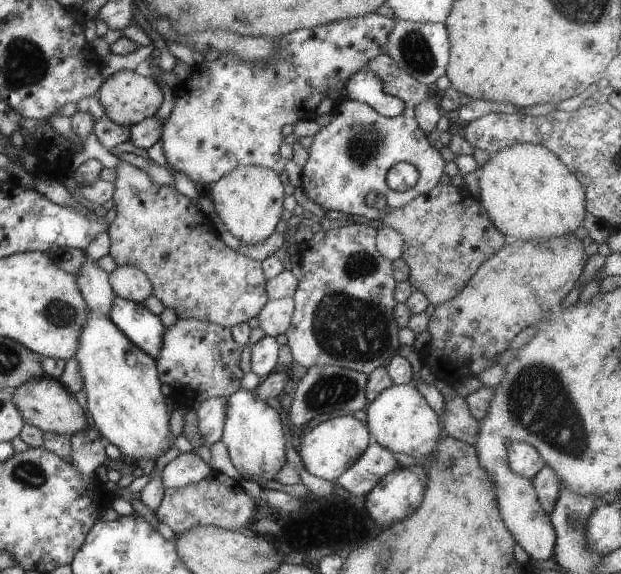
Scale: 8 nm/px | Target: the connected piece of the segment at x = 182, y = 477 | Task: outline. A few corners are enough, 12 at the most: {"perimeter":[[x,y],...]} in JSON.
{"perimeter":[[194,449],[169,462],[166,489],[179,489],[212,472]]}

